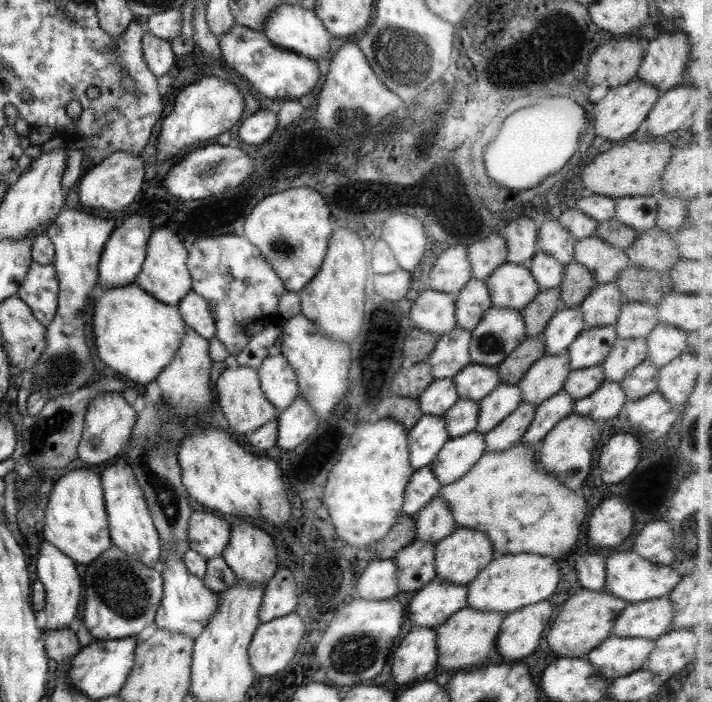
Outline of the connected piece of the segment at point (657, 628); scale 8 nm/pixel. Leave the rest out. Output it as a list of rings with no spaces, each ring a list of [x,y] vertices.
[[[667,596],[627,604],[618,614],[609,631],[609,636],[617,638],[649,638],[654,641],[670,630],[673,619],[672,603]]]

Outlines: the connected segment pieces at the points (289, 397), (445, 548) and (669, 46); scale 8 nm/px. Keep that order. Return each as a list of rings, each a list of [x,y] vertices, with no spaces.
[[[267,356],[257,371],[262,394],[277,411],[287,408],[298,397],[296,377],[285,357]]]
[[[456,527],[435,544],[437,578],[459,586],[467,585],[493,559],[491,546],[489,538],[479,530]]]
[[[675,26],[675,34],[661,34],[647,44],[636,78],[661,93],[682,84],[691,44],[688,36]]]

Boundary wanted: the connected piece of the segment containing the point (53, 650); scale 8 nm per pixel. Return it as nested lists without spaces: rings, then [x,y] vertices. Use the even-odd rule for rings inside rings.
[[[72,626],[55,630],[45,629],[43,636],[45,636],[45,652],[52,665],[51,671],[55,673],[63,667],[67,657],[71,658],[81,648]]]

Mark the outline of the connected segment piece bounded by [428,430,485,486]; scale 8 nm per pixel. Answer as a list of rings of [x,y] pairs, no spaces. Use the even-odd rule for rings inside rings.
[[[475,430],[457,438],[448,438],[428,466],[440,486],[458,481],[475,462],[478,462],[485,452],[484,443],[483,434]]]

